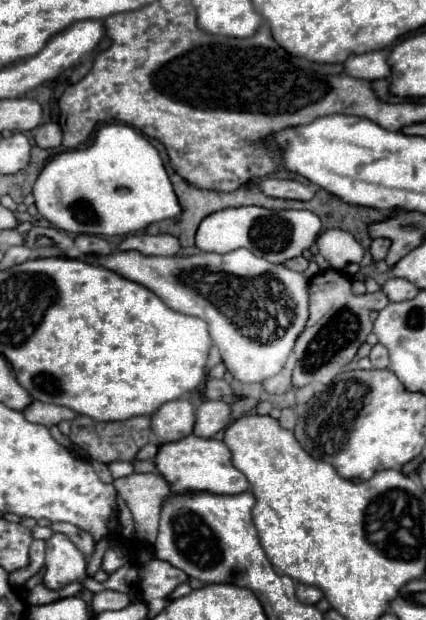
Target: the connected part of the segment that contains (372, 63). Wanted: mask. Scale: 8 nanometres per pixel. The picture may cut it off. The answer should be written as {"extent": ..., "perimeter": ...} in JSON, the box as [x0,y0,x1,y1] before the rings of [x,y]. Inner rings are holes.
{"extent":[344,51,390,79],"perimeter":[[[370,51],[364,55],[352,55],[344,61],[344,73],[356,79],[384,79],[390,73],[390,65],[384,51]]]}

